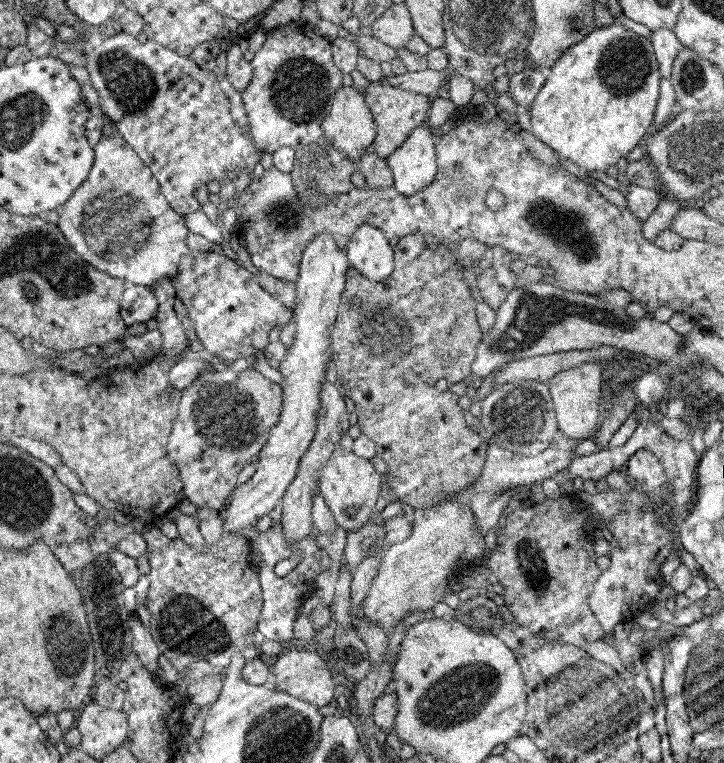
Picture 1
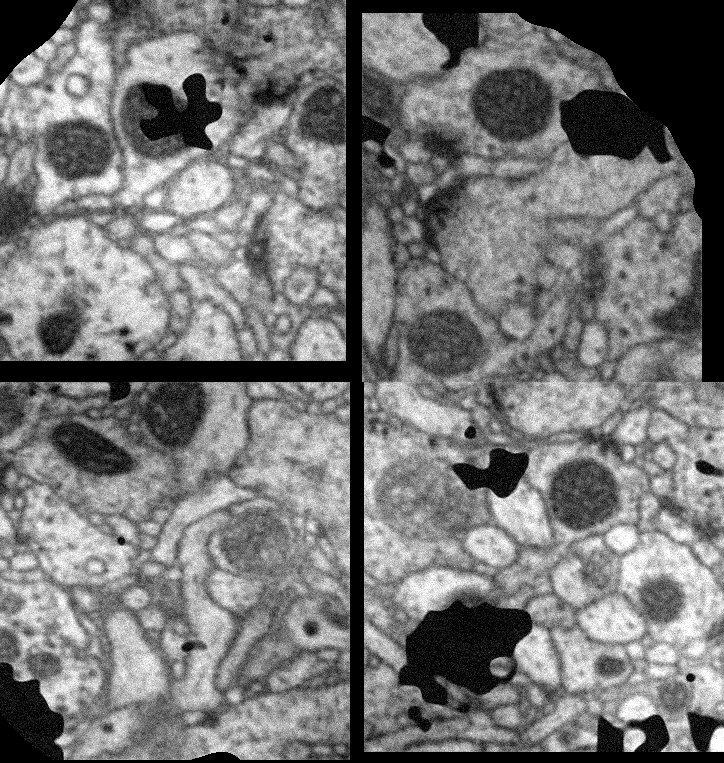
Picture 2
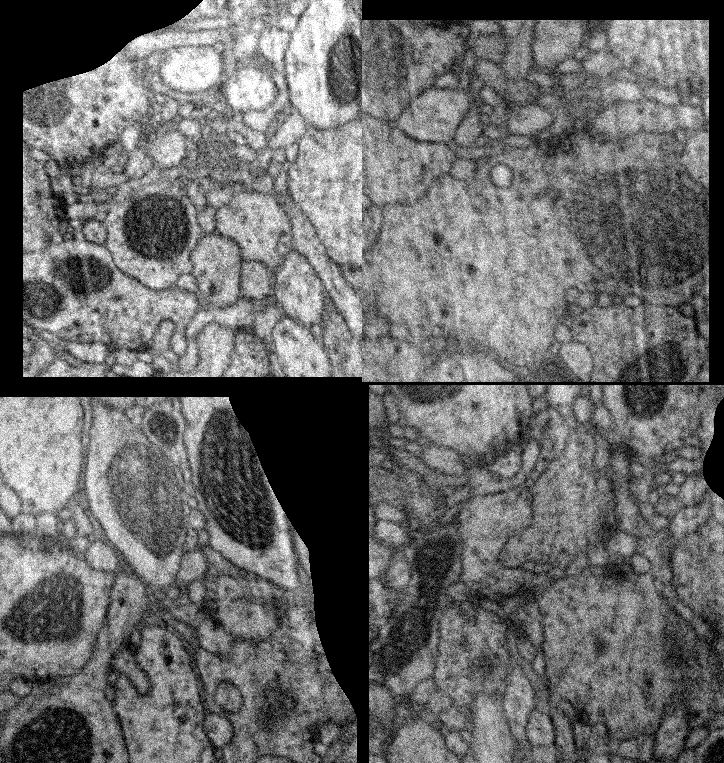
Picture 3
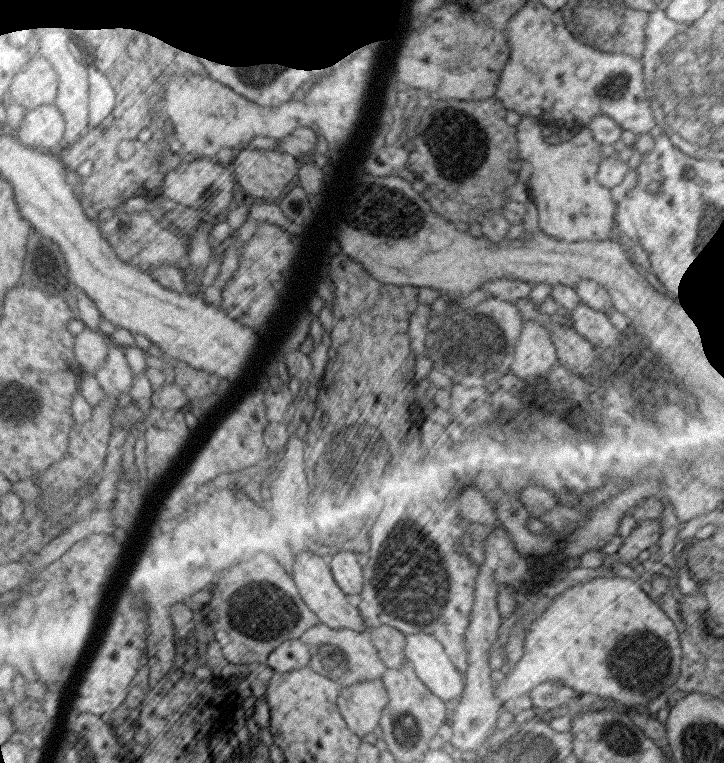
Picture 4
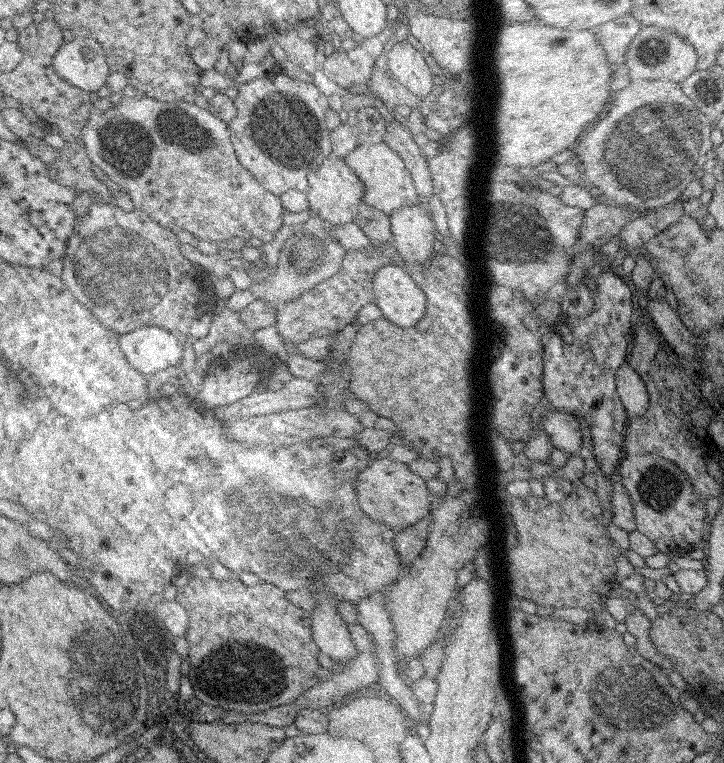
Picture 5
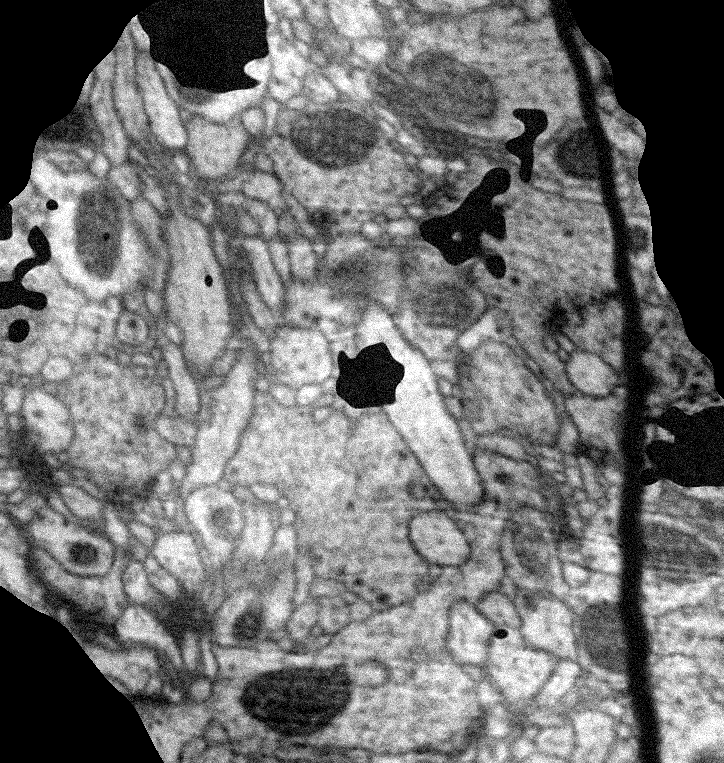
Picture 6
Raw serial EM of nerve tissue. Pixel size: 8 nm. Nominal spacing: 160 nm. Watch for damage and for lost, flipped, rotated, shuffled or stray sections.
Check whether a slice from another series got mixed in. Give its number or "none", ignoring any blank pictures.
none

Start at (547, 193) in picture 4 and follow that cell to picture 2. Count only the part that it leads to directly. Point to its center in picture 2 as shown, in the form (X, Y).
(63, 540)

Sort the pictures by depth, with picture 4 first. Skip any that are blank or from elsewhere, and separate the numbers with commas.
4, 2, 1, 6, 5, 3

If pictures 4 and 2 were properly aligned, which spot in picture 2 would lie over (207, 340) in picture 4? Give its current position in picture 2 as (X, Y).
(371, 248)

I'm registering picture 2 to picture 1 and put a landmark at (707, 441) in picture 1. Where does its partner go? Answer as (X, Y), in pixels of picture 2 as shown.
(105, 653)

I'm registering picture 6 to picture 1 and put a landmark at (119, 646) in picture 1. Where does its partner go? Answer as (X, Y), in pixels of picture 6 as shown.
(390, 97)

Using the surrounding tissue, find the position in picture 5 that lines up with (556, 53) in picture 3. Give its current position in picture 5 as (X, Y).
(290, 348)

